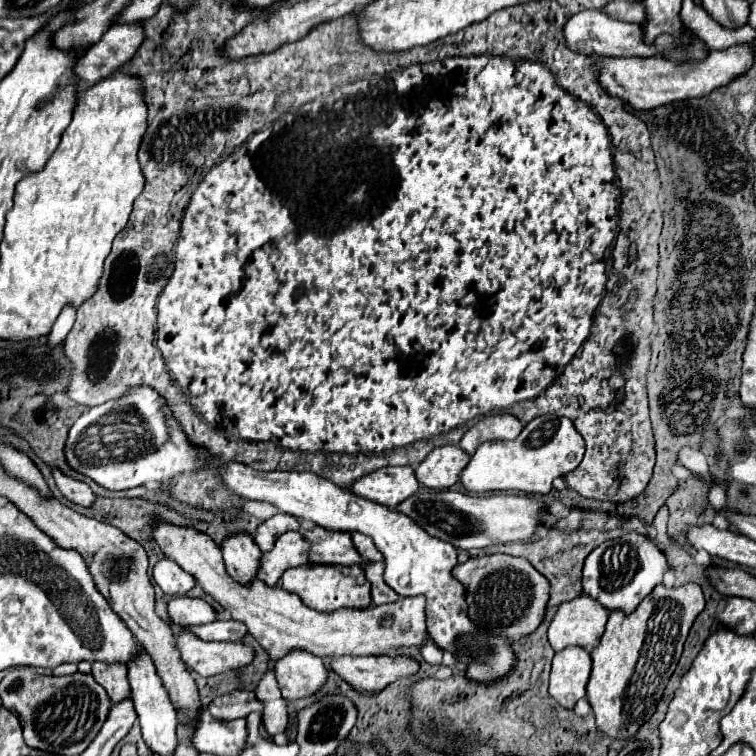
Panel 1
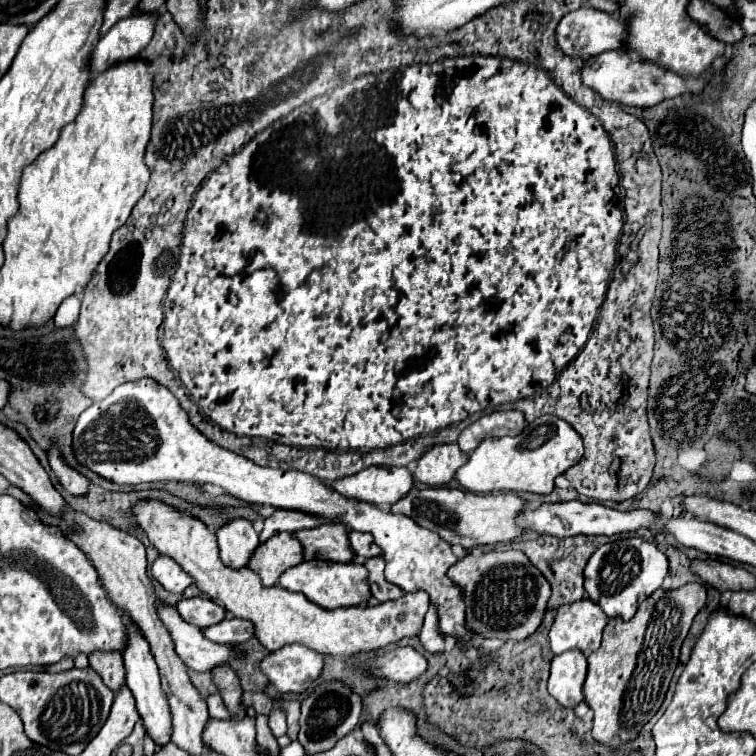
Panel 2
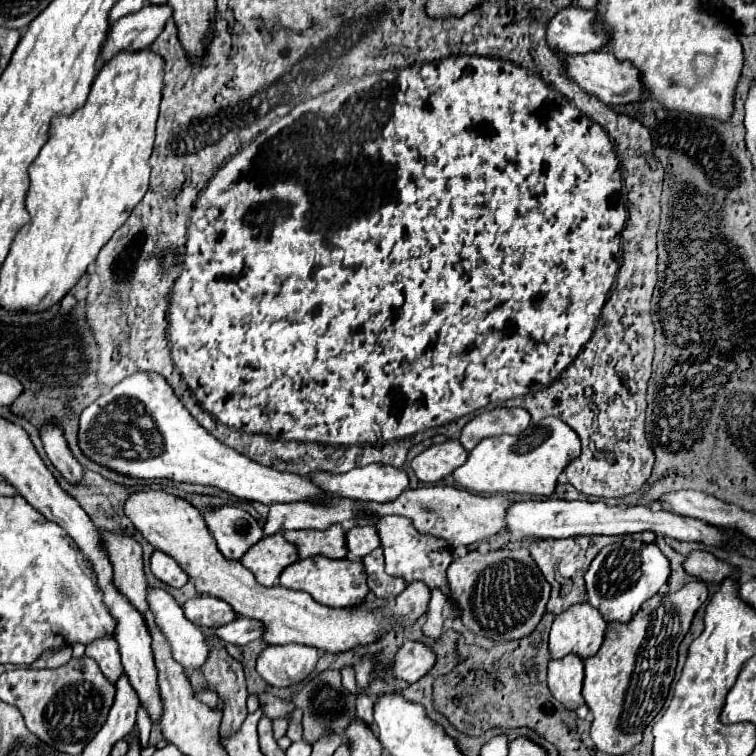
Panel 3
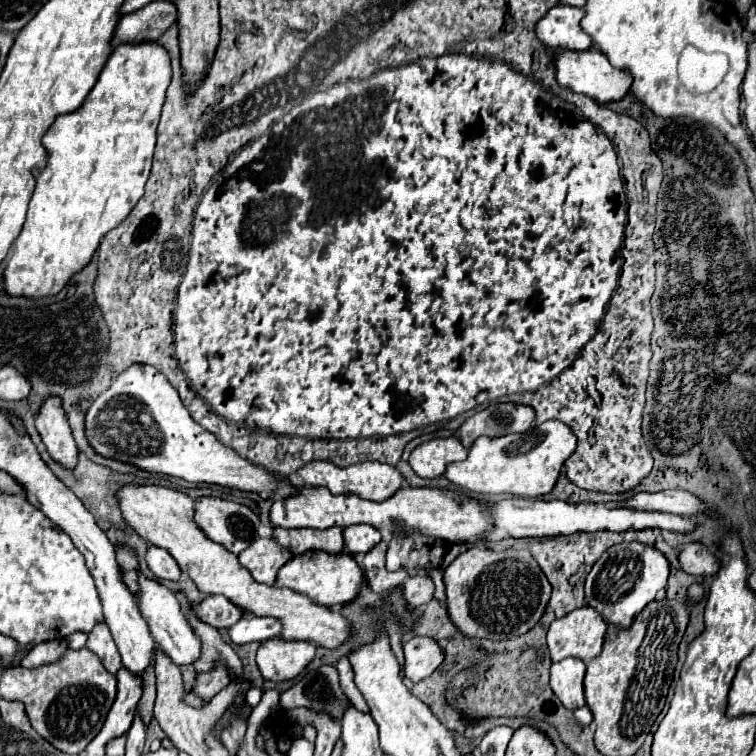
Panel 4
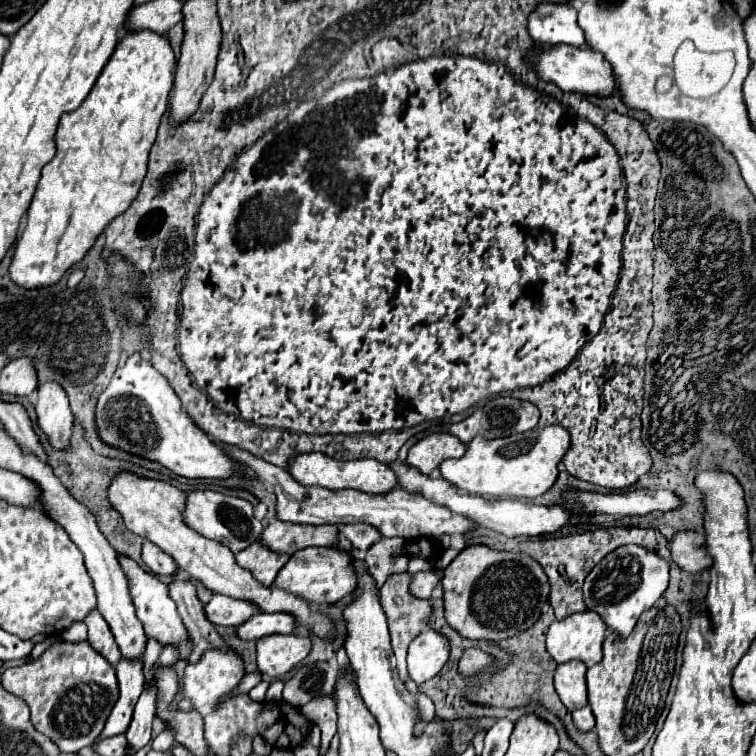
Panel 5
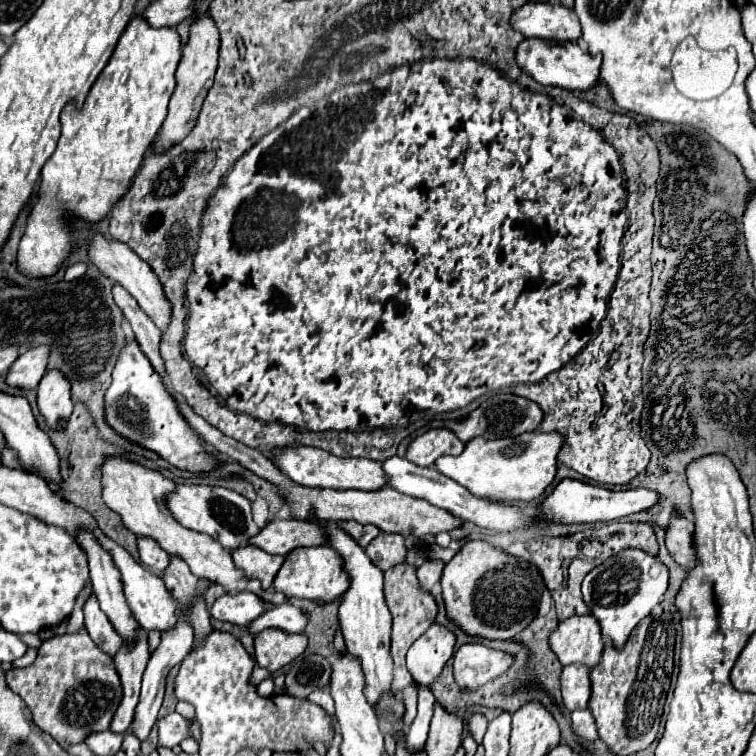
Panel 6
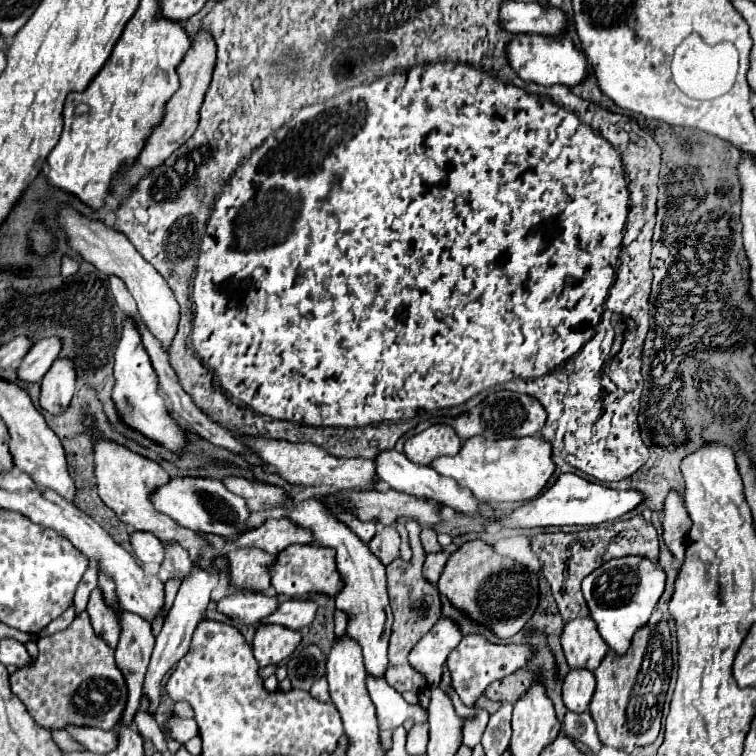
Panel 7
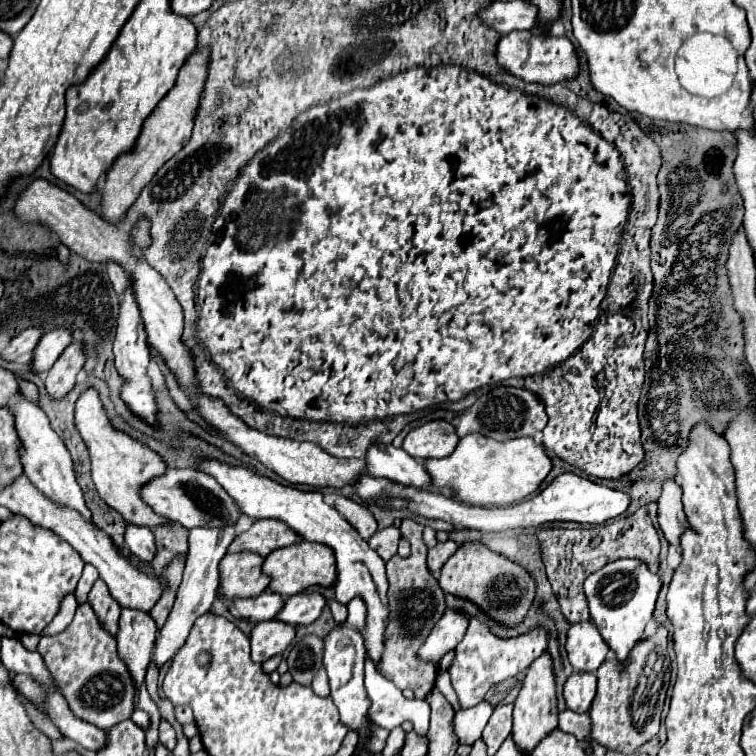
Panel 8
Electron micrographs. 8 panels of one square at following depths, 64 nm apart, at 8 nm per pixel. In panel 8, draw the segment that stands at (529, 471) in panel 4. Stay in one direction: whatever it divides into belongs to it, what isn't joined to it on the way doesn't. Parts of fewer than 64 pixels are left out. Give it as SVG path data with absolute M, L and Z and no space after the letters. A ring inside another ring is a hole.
M468 434L458 442L452 456L426 460L424 466L432 476L434 488L454 490L456 498L464 504L504 506L520 502L536 492L552 470L552 460L548 458L544 444L536 444L532 438L496 442L480 434Z

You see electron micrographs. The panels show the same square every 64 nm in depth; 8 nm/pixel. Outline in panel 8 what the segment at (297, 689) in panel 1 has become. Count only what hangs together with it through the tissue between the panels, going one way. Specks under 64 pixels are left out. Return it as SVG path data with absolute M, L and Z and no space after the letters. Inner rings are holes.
M278 620L258 622L250 634L252 660L266 662L272 656L284 654L294 642L296 630L290 624L280 624Z

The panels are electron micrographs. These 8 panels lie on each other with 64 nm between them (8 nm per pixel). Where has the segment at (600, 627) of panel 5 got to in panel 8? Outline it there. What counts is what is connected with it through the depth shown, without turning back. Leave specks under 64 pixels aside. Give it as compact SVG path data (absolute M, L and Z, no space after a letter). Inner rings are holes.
M576 622L568 628L566 652L576 672L596 672L608 650L608 644L592 622Z

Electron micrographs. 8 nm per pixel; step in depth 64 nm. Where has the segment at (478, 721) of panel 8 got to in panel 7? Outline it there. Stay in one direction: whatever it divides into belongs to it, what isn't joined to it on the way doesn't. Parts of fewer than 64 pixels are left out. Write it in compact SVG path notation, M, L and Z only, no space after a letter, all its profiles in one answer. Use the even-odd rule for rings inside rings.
M476 708L476 712L478 716L474 720L464 720L464 744L468 748L474 748L480 742L482 732L488 724L488 712L482 708Z

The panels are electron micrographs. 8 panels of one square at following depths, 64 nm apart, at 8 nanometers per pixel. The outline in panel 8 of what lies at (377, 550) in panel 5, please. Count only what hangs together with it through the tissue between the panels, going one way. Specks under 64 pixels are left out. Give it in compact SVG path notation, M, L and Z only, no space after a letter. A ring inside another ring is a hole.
M388 526L384 530L378 530L370 540L370 548L378 552L382 560L390 560L396 550L398 550L398 540L400 540L400 530L396 526Z

